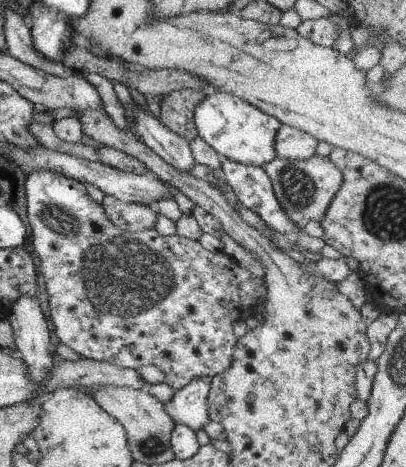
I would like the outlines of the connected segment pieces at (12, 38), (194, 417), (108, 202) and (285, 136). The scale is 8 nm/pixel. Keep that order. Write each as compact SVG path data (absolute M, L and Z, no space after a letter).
M5 7L4 38L6 38L6 46L8 46L7 53L36 70L58 76L58 78L68 78L75 73L71 68L64 66L62 62L46 60L46 54L40 54L40 50L34 48L31 30L24 24L22 16Z
M196 378L188 386L177 390L164 410L175 424L189 426L192 430L204 430L210 422L208 416L208 393L212 378Z
M106 195L102 203L106 216L126 233L138 233L155 228L158 214L155 207L119 201Z
M282 124L276 134L276 157L286 160L304 160L315 154L317 141L303 130Z

